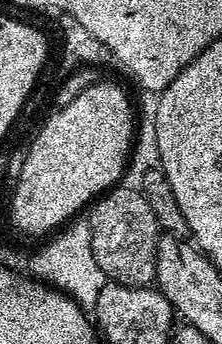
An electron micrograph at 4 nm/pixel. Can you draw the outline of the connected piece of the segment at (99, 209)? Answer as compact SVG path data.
M112 187L87 210L91 252L108 281L124 286L149 286L155 279L153 258L161 229L146 198L138 189Z

